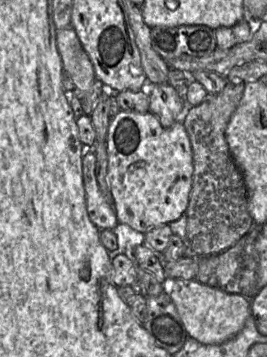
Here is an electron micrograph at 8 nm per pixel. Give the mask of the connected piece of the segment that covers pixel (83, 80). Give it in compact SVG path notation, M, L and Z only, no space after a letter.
M71 26L56 30L56 45L63 70L75 85L73 92L80 100L91 90L95 79L92 62Z

